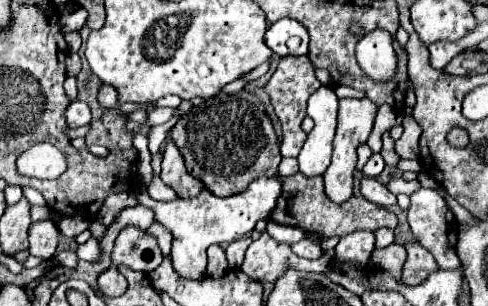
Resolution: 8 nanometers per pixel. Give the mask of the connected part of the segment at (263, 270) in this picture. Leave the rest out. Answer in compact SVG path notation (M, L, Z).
M263 233L257 241L249 245L241 271L245 271L251 279L261 281L263 285L269 285L275 279L279 279L287 269L325 273L331 261L333 259L327 253L317 261L301 259L291 251L289 243L277 243L273 237Z

